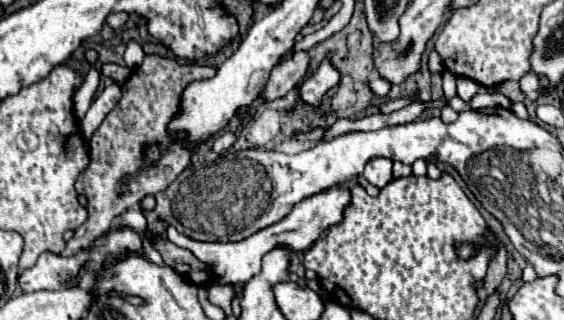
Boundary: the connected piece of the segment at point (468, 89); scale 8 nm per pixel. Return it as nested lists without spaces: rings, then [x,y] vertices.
[[[458,77],[458,97],[462,97],[464,101],[468,101],[476,93],[484,93],[484,91],[486,89],[482,85],[478,85],[476,81],[470,81],[468,77]]]

